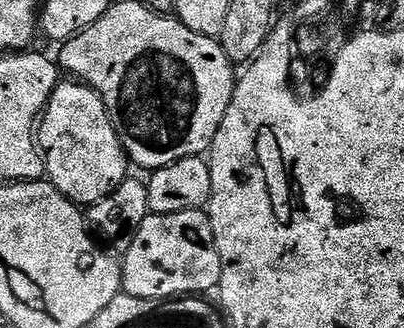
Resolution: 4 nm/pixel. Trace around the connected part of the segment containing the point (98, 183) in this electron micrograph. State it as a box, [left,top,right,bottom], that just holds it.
[35,79,131,207]

